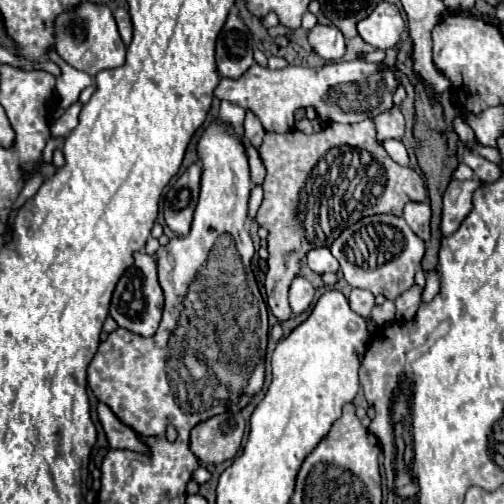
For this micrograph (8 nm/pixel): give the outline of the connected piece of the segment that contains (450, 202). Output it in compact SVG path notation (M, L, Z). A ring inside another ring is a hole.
M452 180L444 194L444 212L442 212L442 234L452 234L460 228L462 220L472 210L472 194L482 188L484 182L474 180Z

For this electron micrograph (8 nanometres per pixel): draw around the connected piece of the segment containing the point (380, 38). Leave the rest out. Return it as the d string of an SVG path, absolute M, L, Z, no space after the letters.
M380 2L376 10L358 26L358 34L374 48L394 48L406 30L400 10L390 2Z

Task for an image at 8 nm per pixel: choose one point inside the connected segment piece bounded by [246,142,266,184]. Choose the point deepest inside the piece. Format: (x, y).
(256, 167)

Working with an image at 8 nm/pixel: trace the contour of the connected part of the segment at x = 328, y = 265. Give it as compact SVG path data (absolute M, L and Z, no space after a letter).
M322 246L322 248L314 248L308 252L308 266L310 270L314 270L316 274L326 274L326 272L338 272L340 270L340 264L338 260L332 256L330 248L328 246Z

